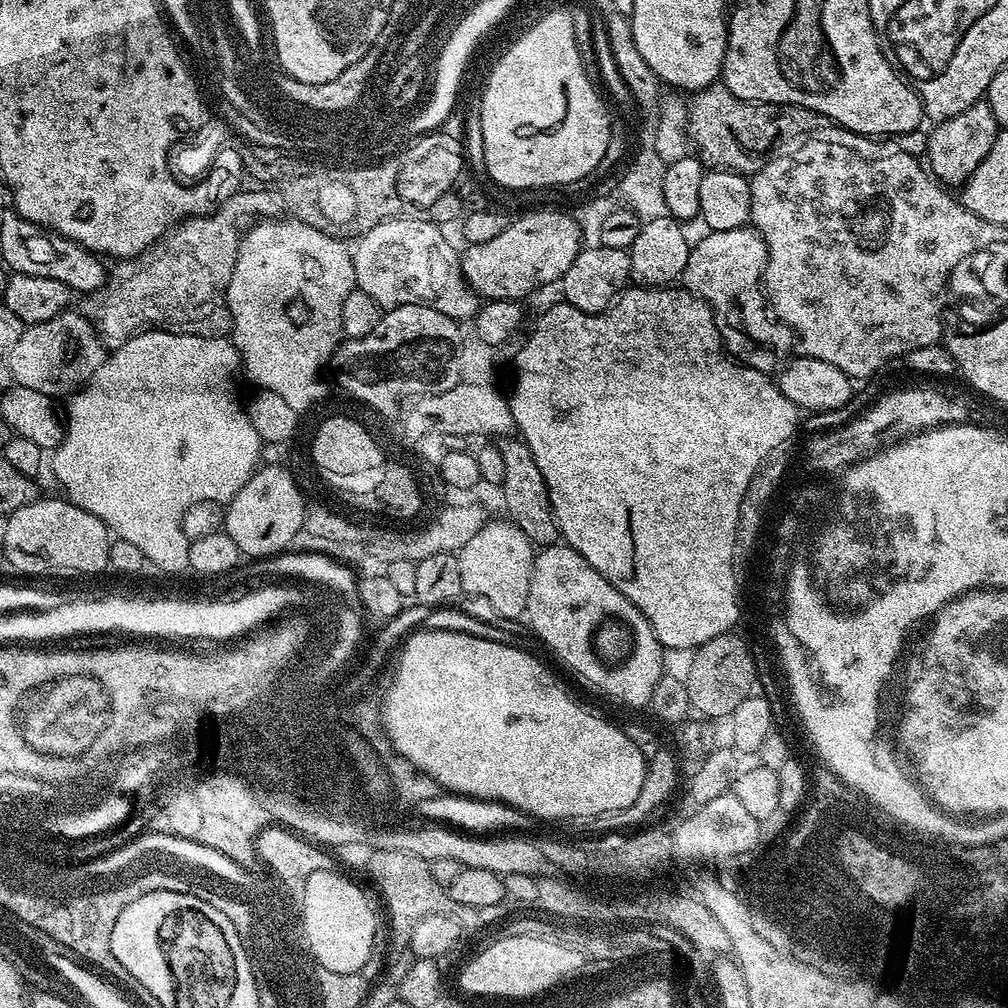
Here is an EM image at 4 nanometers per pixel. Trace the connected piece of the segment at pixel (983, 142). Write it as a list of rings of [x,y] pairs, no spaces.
[[[987,99],[976,101],[962,114],[954,114],[954,118],[939,121],[936,128],[928,136],[927,167],[931,175],[945,186],[963,186],[971,176],[977,175],[980,164],[990,154],[990,146],[994,146],[998,135],[998,125],[994,118],[994,110],[990,110]]]

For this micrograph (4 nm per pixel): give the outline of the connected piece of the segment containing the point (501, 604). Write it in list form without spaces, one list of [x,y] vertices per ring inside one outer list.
[[[504,518],[492,522],[486,522],[458,553],[462,586],[469,597],[481,596],[498,615],[521,619],[528,607],[534,545],[517,524]]]

